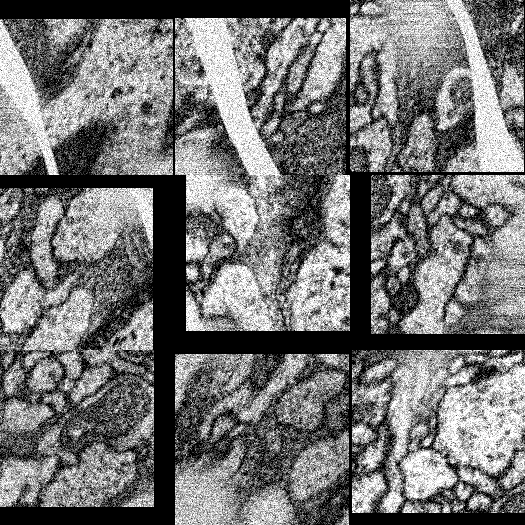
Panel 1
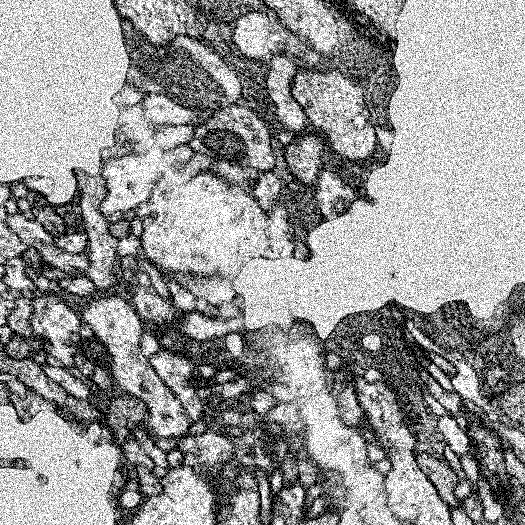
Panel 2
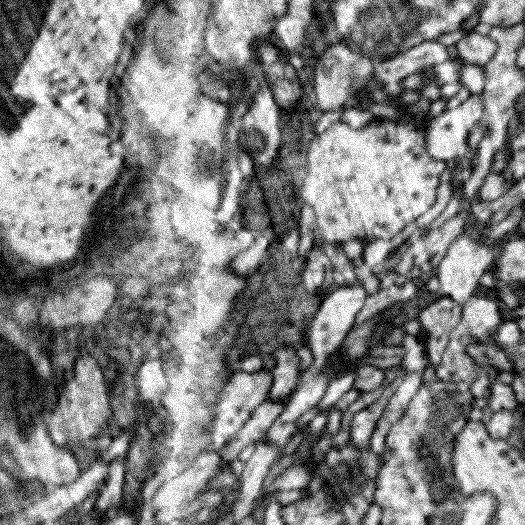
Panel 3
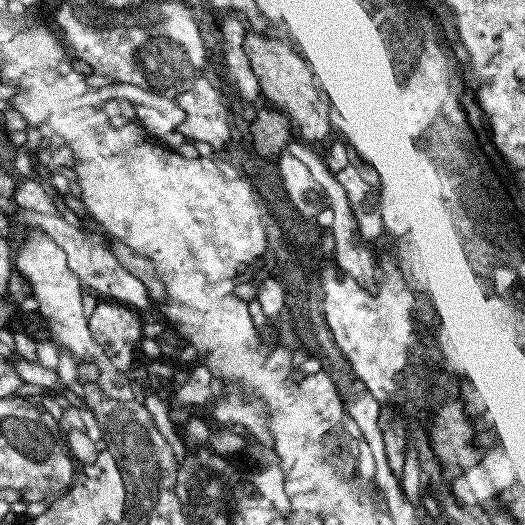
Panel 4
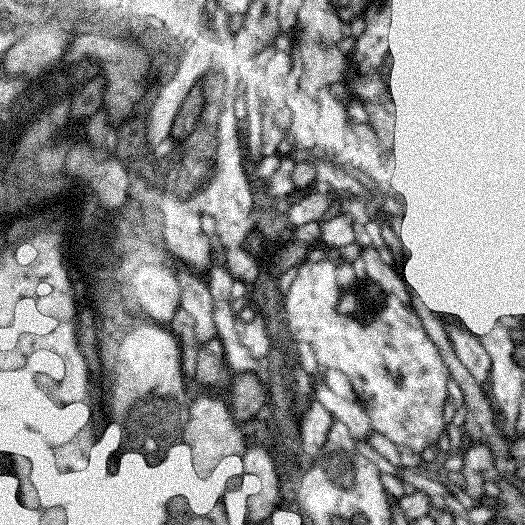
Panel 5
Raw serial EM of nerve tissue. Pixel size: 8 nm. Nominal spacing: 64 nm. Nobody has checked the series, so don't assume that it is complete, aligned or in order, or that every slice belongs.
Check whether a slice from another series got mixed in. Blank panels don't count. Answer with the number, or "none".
none

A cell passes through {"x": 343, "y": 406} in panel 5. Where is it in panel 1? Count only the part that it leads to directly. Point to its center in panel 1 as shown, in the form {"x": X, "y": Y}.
{"x": 89, "y": 381}

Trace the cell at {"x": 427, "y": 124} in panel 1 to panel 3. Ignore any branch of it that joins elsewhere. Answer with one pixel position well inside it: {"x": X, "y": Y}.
{"x": 281, "y": 74}

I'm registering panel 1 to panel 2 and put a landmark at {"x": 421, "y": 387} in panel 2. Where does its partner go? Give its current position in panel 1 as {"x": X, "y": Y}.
{"x": 200, "y": 431}

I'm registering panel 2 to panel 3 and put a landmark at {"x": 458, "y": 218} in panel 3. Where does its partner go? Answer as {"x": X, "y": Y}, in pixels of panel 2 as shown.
{"x": 114, "y": 268}

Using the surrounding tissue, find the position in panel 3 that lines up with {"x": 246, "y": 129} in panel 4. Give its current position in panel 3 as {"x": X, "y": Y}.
{"x": 299, "y": 75}

